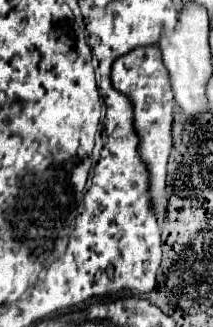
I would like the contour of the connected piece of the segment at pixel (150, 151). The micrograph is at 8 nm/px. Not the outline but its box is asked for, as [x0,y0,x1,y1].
[111,48,173,222]

